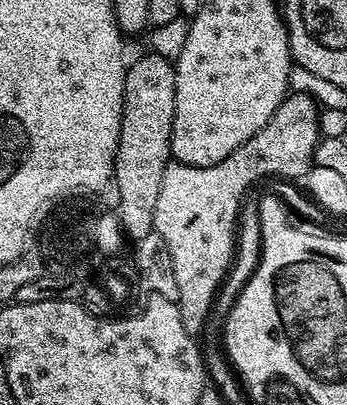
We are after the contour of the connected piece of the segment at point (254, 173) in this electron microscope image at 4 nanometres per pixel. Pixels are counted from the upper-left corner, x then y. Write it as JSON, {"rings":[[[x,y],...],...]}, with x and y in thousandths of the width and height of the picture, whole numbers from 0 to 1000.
{"rings":[[[833,225],[801,272],[790,272],[778,301],[640,400],[579,415],[504,400],[478,410],[467,469],[455,469],[455,501],[444,509],[444,570],[478,598],[478,617],[490,617],[501,686],[513,694],[524,805],[536,805],[550,830],[573,832],[591,817],[588,798],[611,770],[622,709],[643,696],[669,652],[680,541],[692,533],[703,472],[758,435],[870,440],[885,430],[902,412],[911,353],[928,341],[922,281],[905,240]]]}

